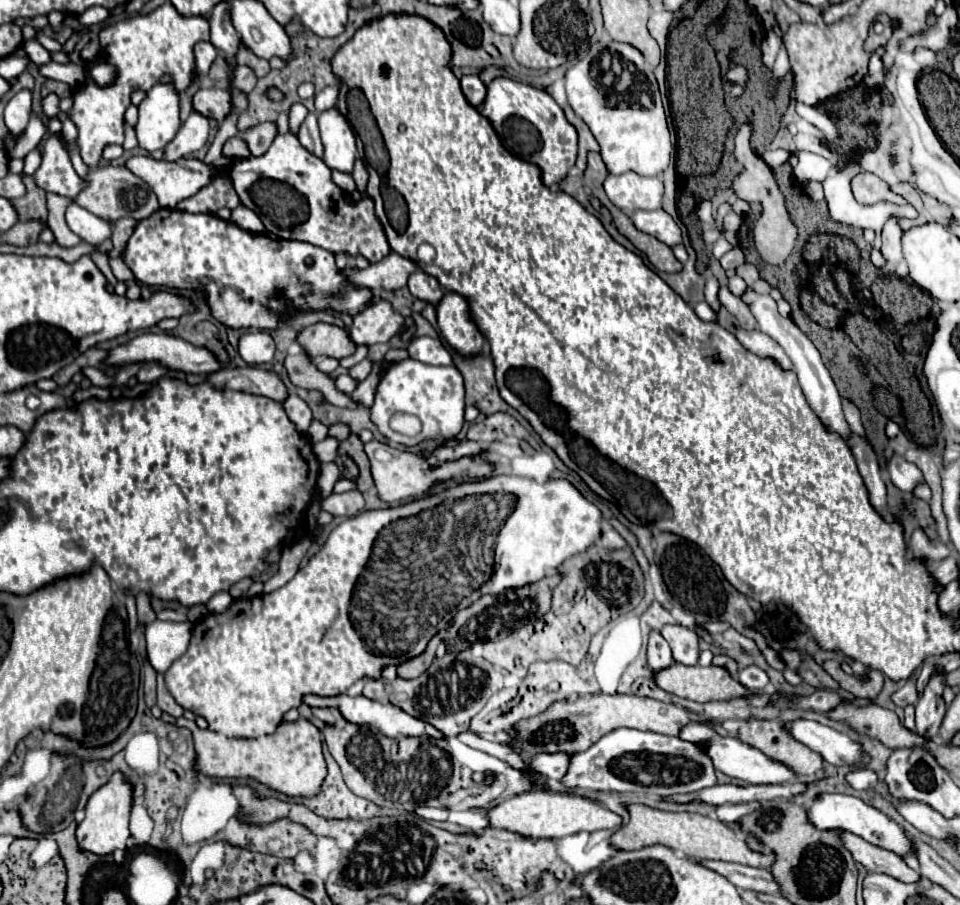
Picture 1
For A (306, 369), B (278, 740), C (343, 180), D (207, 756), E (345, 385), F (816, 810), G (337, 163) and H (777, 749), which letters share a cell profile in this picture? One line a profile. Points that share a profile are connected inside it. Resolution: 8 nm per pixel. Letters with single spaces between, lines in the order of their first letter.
A
B D
C
E
F
G
H

